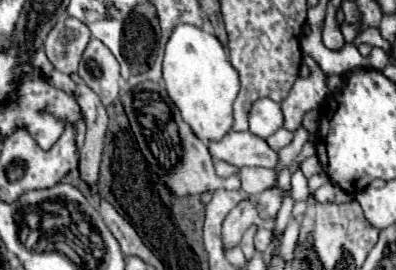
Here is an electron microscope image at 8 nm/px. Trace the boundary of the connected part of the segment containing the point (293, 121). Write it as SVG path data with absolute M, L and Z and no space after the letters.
M304 56L304 62L310 66L310 76L308 78L298 78L288 94L288 98L282 102L282 112L284 112L284 128L296 130L302 124L302 116L312 110L312 108L322 108L330 96L330 90L326 86L324 74L318 68L318 64L310 58Z

